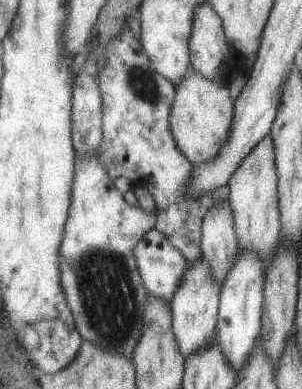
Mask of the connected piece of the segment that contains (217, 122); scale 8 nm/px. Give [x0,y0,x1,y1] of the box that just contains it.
[169,70,233,164]

